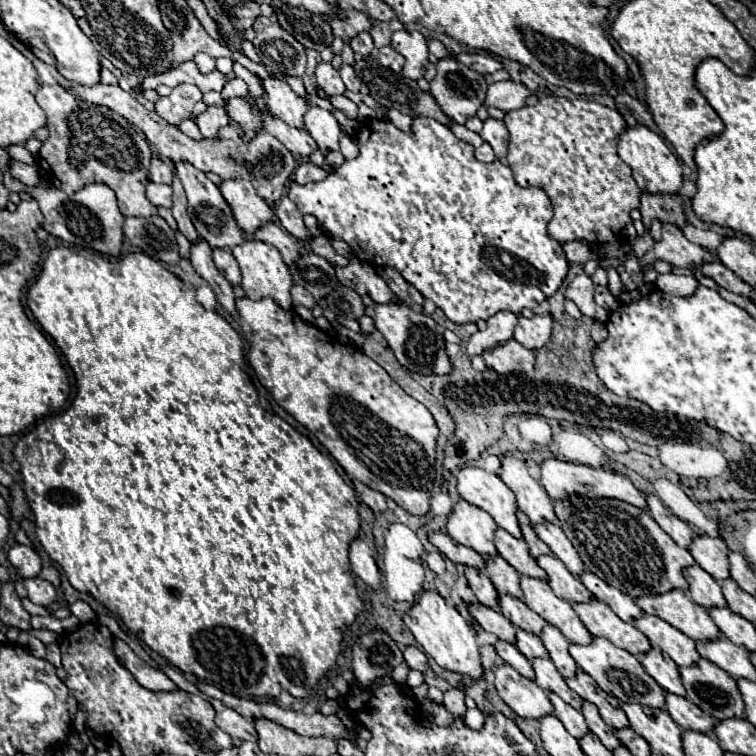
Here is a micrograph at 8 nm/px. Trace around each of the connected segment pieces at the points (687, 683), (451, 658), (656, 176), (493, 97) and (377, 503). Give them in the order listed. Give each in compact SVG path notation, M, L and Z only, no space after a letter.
M700 659L694 667L680 667L680 675L686 697L716 721L744 717L744 701L736 681L712 661Z
M422 591L420 599L404 615L404 623L412 631L416 641L424 647L424 651L440 667L460 673L460 675L470 675L472 679L482 677L482 661L480 661L474 627L454 607L448 607L446 601L436 591Z
M638 125L636 129L626 129L622 131L618 139L618 155L624 163L632 167L632 175L638 183L638 187L646 193L666 193L666 195L676 195L684 183L684 173L682 173L682 163L680 159L672 153L672 149L662 141L660 135L650 131L644 125Z
M500 81L500 83L492 83L486 91L486 107L496 107L502 109L504 113L520 109L526 101L526 97L530 95L530 91L514 81Z
M354 481L354 489L356 489L356 493L360 495L360 499L362 499L374 513L384 513L384 511L388 509L386 497L384 497L382 493L372 491L370 487L366 487L366 485L360 483L360 481Z

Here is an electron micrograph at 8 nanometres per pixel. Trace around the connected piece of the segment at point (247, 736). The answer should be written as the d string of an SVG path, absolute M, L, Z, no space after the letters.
M226 707L226 709L218 711L214 721L222 731L226 731L236 741L256 741L258 739L254 725L246 717L238 715L234 709Z

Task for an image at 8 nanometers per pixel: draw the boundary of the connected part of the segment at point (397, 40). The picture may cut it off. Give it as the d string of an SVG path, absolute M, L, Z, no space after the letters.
M394 31L392 35L392 47L406 59L402 75L406 79L420 79L424 75L424 69L428 65L428 43L420 31Z

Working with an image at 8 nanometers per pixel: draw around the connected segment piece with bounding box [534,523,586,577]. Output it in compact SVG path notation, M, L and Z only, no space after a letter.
M542 523L542 525L534 525L534 531L552 549L552 553L568 567L568 571L574 577L578 577L578 575L582 575L582 571L586 571L578 551L570 543L570 539L564 535L560 525L556 525L556 523Z

